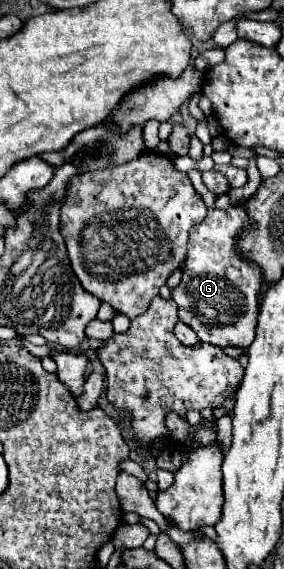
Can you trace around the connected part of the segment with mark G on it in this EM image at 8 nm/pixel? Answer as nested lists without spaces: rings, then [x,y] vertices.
[[[229,206],[227,210],[209,210],[207,218],[189,232],[183,278],[179,286],[171,290],[171,298],[179,306],[179,320],[193,328],[201,342],[219,348],[233,346],[247,350],[255,338],[263,274],[261,268],[243,258],[237,248],[239,232],[253,228],[253,224],[253,218],[243,206]]]

